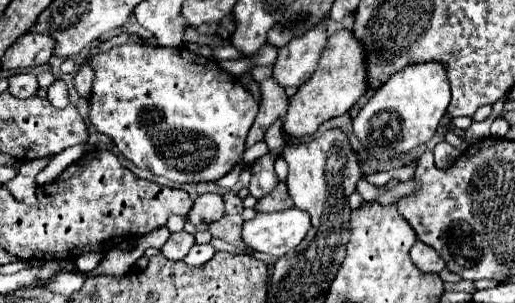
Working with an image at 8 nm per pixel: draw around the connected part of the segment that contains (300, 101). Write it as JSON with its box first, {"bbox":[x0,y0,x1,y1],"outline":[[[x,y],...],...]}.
{"bbox":[283,30,369,138],"outline":[[[339,30],[327,40],[327,48],[321,54],[319,66],[313,76],[297,88],[297,94],[289,100],[289,110],[283,122],[283,130],[293,138],[311,136],[325,120],[341,116],[367,92],[369,74],[365,70],[365,50],[349,30]]]}

